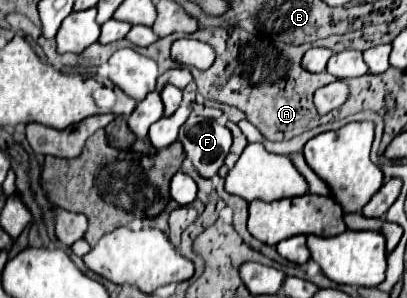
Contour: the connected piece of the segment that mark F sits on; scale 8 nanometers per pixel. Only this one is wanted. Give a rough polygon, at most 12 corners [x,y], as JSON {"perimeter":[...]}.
{"perimeter":[[198,115],[180,127],[186,157],[206,179],[232,147],[228,127]]}

